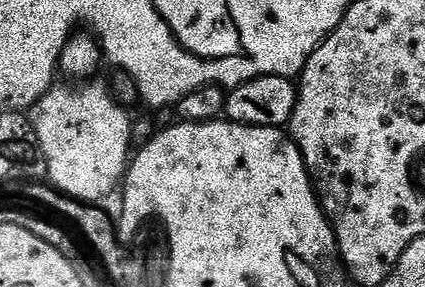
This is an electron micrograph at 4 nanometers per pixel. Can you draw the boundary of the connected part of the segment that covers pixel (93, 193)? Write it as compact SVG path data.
M98 80L64 85L68 86L51 86L32 108L29 119L46 161L49 185L79 202L98 204L117 186L119 189L128 169L132 158L132 118L110 99Z

